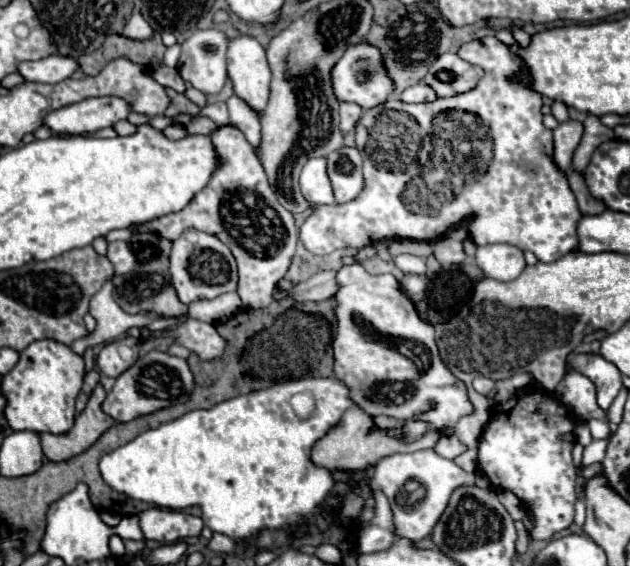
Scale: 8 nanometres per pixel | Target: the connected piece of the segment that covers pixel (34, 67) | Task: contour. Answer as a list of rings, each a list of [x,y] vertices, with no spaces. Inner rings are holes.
[[[52,54],[42,60],[18,64],[18,72],[24,76],[24,80],[46,82],[46,84],[62,82],[62,80],[70,78],[78,68],[80,66],[74,58],[62,58],[62,54]]]

